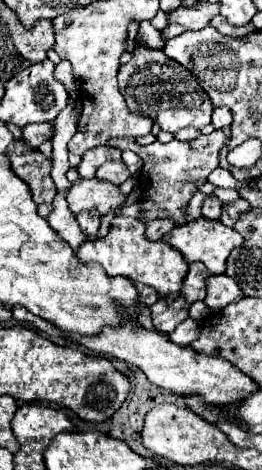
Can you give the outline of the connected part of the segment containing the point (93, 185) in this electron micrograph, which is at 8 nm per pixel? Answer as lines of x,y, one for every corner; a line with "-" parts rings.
98,178
74,182
68,192
68,206
74,214
84,210
96,210
100,216
106,216
108,212
120,214
126,200
128,194
122,194
116,184
106,184

